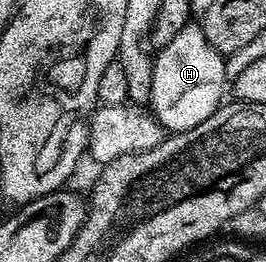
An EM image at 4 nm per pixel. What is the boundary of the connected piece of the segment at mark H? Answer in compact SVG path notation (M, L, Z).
M192 24L181 28L181 32L154 55L149 106L156 121L166 131L197 128L197 124L209 120L209 116L219 109L224 101L223 85L226 82L228 85L224 55L211 47L202 25Z

